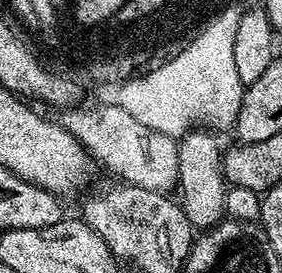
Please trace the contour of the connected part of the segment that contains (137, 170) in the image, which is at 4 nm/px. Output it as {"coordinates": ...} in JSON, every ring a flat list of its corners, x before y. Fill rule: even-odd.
{"coordinates":[[119,110,91,111,89,114,77,111,76,114,64,116,63,125,85,146,86,151,93,156,94,160,99,161,121,178,118,180,160,193,169,193,172,187,174,190,178,186,179,143,176,138,168,136,167,133,141,127,139,123,133,122,129,115,124,115]]}

